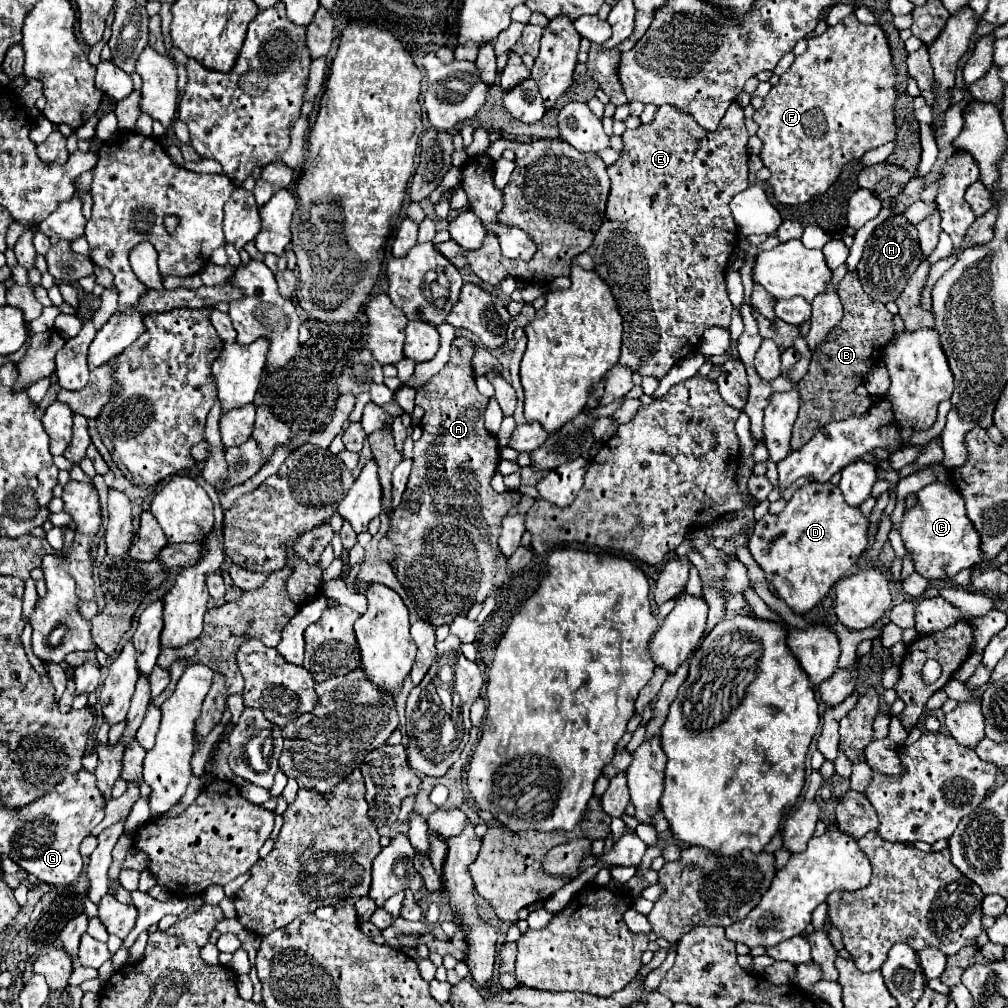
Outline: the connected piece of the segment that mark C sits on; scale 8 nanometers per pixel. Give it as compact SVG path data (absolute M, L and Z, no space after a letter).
M934 480L916 492L916 506L908 508L898 524L906 550L912 554L914 568L928 580L946 580L982 560L980 536L964 510L964 498L952 486Z

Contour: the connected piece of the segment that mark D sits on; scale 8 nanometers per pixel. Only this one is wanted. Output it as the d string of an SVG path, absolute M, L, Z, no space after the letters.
M808 482L794 492L780 514L766 514L754 526L748 548L778 596L796 614L804 614L812 610L862 556L868 546L868 524L870 520L860 508L846 504L838 486L832 482Z

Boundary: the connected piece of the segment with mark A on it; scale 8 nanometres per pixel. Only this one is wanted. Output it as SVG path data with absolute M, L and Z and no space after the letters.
M454 338L452 342L452 352L450 352L450 362L436 374L432 376L430 382L426 382L418 392L416 392L416 404L424 408L424 418L420 420L420 428L422 428L422 438L418 442L414 442L414 458L412 458L412 474L410 474L410 480L408 480L408 486L406 486L406 492L402 496L402 502L398 508L392 510L392 518L390 518L390 532L386 534L386 538L382 538L380 542L380 556L382 560L386 562L394 562L396 566L396 576L400 580L400 584L404 586L408 598L412 600L416 612L418 612L418 618L434 624L434 626L440 626L440 624L452 624L452 620L456 616L464 616L472 604L476 602L484 602L486 596L490 596L502 582L506 576L506 558L500 554L498 550L498 534L500 534L500 520L516 506L516 502L520 500L520 494L518 492L506 492L506 494L498 494L492 490L490 486L490 478L494 476L496 472L496 466L500 462L500 450L498 450L498 440L494 434L490 434L486 428L484 428L484 410L488 406L488 398L482 396L476 388L476 380L474 380L474 370L472 370L472 356L474 356L474 344L468 340L468 338Z

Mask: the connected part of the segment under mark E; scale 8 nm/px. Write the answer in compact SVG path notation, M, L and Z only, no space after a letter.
M734 102L728 112L724 114L720 126L716 132L706 132L704 128L700 128L692 116L680 112L678 108L672 108L672 106L660 106L658 112L656 112L656 118L650 122L650 124L642 124L638 126L636 130L626 130L624 132L624 150L620 152L620 158L616 164L612 164L608 168L608 176L612 180L612 190L610 190L610 196L608 196L608 206L606 206L606 216L604 220L612 220L612 224L620 224L620 232L632 232L632 236L636 236L636 244L628 244L628 240L624 240L624 236L616 236L616 240L612 240L612 244L608 244L608 248L596 248L596 244L592 242L590 246L590 256L594 258L594 264L596 264L596 272L602 276L602 280L610 286L616 302L618 302L618 308L620 308L620 316L624 320L624 338L622 338L622 354L620 354L620 364L626 366L626 368L632 368L632 372L640 374L640 376L654 376L658 380L662 380L670 368L686 358L688 354L696 352L698 350L698 342L704 334L706 328L712 328L712 326L722 326L722 328L728 328L730 326L730 312L732 312L732 302L728 298L728 292L726 292L726 282L724 282L724 272L726 272L726 266L728 266L728 260L732 258L734 250L736 250L736 234L738 234L738 228L732 220L732 212L728 208L728 202L732 200L734 194L738 194L740 190L748 188L748 132L746 132L746 126L744 126L744 114L742 114L742 108Z

